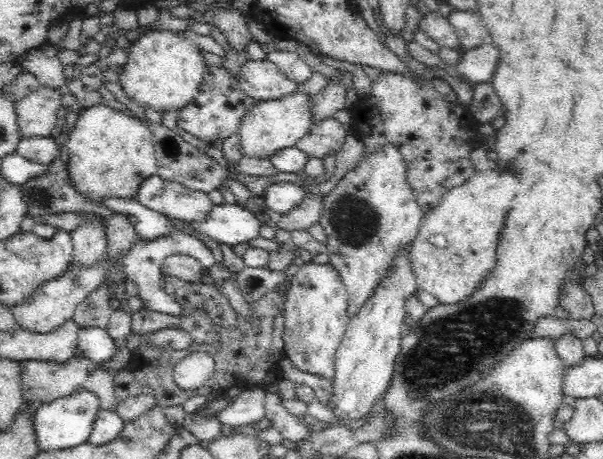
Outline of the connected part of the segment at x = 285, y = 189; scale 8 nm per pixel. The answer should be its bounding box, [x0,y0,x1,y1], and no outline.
[264,181,306,215]

